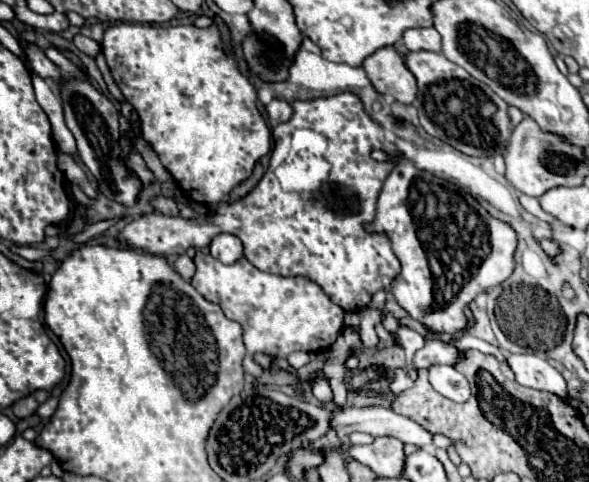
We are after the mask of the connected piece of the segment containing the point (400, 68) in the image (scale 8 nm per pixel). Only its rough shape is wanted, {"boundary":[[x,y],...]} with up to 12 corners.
{"boundary":[[394,45],[362,67],[378,93],[404,105],[416,99],[416,79]]}

